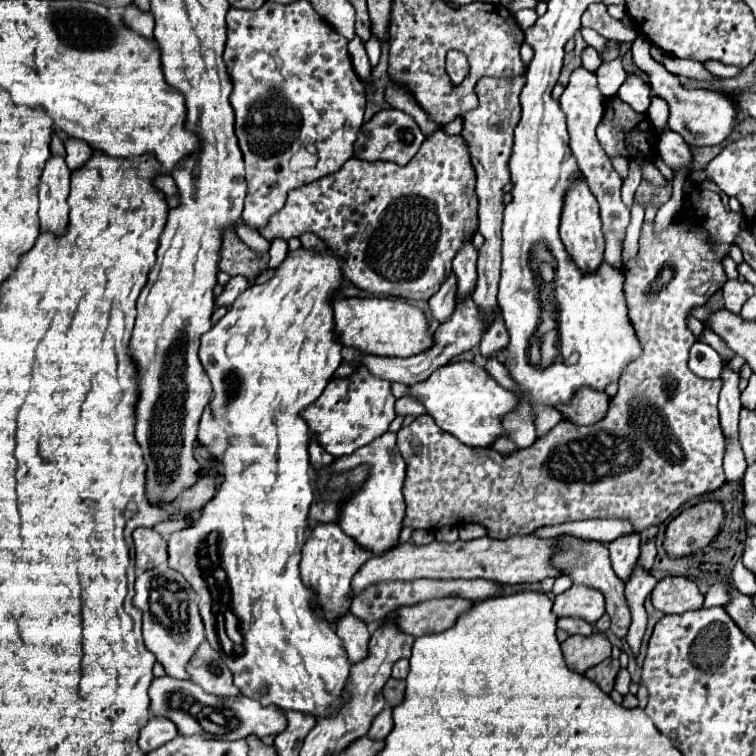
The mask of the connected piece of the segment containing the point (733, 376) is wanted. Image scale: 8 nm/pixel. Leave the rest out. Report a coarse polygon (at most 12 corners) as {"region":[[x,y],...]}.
{"region":[[726,364],[718,402],[724,434],[738,434],[738,374]]}

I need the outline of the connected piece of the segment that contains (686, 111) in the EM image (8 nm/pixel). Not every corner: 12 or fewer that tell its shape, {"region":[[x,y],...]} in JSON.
{"region":[[718,90],[672,94],[668,128],[688,146],[716,146],[736,126],[734,102]]}

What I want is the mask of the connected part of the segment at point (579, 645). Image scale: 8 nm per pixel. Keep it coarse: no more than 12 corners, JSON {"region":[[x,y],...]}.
{"region":[[602,634],[570,636],[562,642],[568,668],[584,674],[610,658]]}

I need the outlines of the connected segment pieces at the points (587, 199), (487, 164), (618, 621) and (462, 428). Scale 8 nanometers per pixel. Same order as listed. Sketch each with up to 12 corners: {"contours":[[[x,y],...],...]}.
{"contours":[[[576,180],[566,192],[560,236],[582,272],[604,262],[598,202]],[[480,78],[462,132],[478,194],[474,302],[492,312],[518,78]],[[560,536],[552,562],[604,594],[610,630],[628,634],[624,582],[602,542]],[[454,362],[410,396],[472,448],[508,436],[520,404],[482,366]]]}

